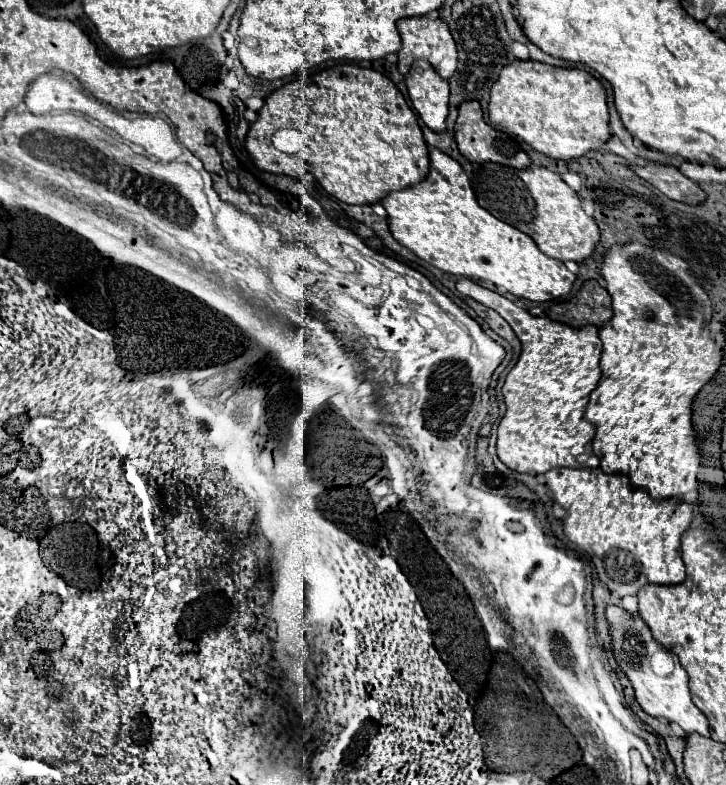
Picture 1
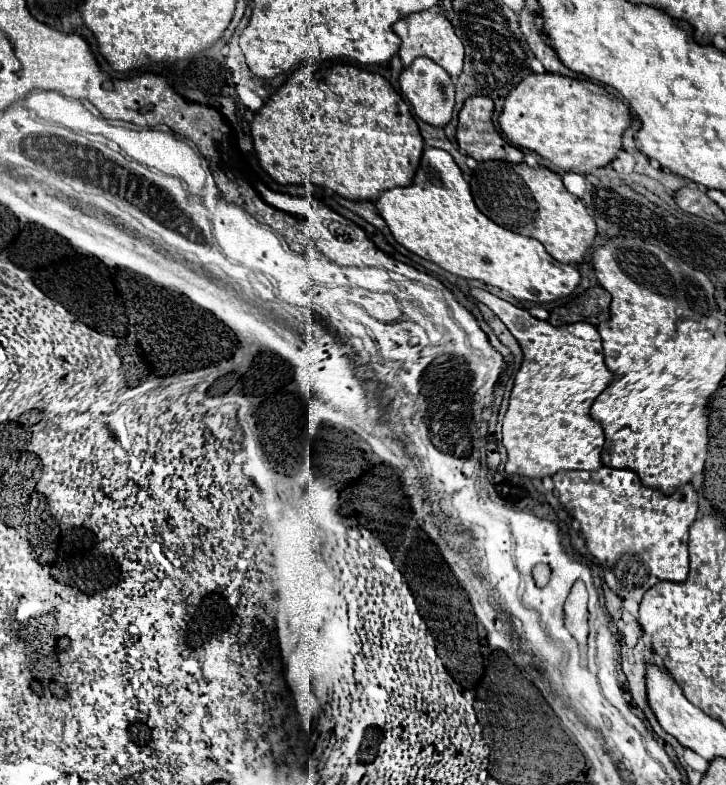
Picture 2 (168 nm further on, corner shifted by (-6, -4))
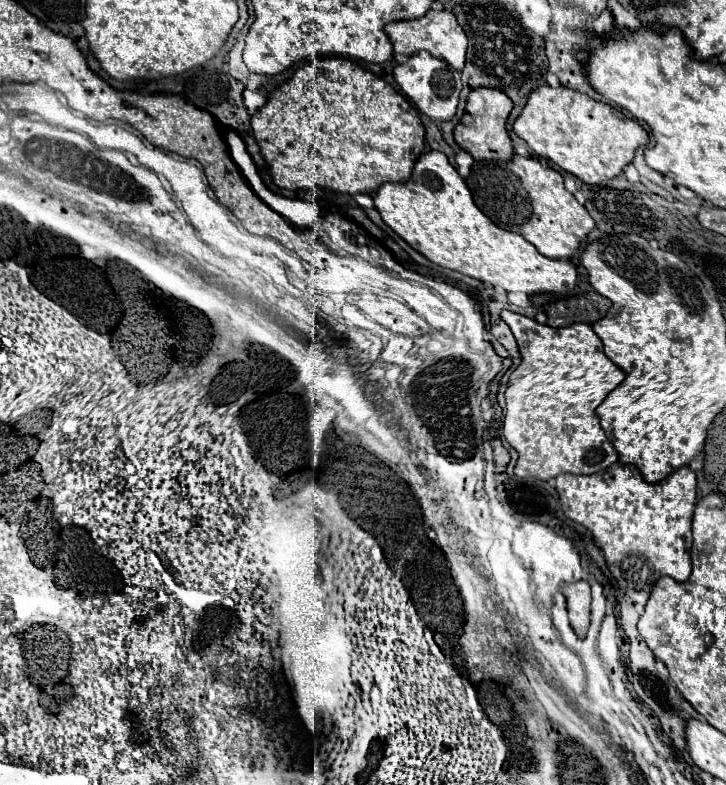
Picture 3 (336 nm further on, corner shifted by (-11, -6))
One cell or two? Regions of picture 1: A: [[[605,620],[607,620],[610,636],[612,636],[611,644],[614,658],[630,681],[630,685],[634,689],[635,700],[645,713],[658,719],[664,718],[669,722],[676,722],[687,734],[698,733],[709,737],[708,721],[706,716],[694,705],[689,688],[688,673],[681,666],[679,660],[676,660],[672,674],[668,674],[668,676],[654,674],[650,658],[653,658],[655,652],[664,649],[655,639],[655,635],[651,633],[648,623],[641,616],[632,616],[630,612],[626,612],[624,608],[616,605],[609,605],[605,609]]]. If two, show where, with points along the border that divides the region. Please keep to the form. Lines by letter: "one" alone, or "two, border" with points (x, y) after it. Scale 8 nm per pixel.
A: one

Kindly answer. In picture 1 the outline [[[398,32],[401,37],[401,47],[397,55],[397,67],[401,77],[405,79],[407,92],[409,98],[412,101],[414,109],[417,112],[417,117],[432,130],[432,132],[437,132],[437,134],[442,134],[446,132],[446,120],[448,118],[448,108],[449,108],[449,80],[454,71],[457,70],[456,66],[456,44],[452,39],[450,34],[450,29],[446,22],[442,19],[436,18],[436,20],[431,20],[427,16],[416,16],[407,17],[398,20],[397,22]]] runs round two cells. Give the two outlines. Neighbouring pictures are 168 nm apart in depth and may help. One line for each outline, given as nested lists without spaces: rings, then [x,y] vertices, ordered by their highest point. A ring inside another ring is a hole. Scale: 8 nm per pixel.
[[[427,16],[403,18],[398,20],[397,28],[401,37],[401,47],[396,53],[397,67],[403,79],[407,79],[412,63],[416,60],[429,62],[443,80],[449,80],[454,75],[454,71],[457,70],[456,44],[452,39],[448,24],[440,17],[436,20],[431,20]]]
[[[416,60],[412,63],[407,79],[407,92],[417,117],[437,134],[446,132],[449,108],[449,82],[440,78],[429,62]]]

